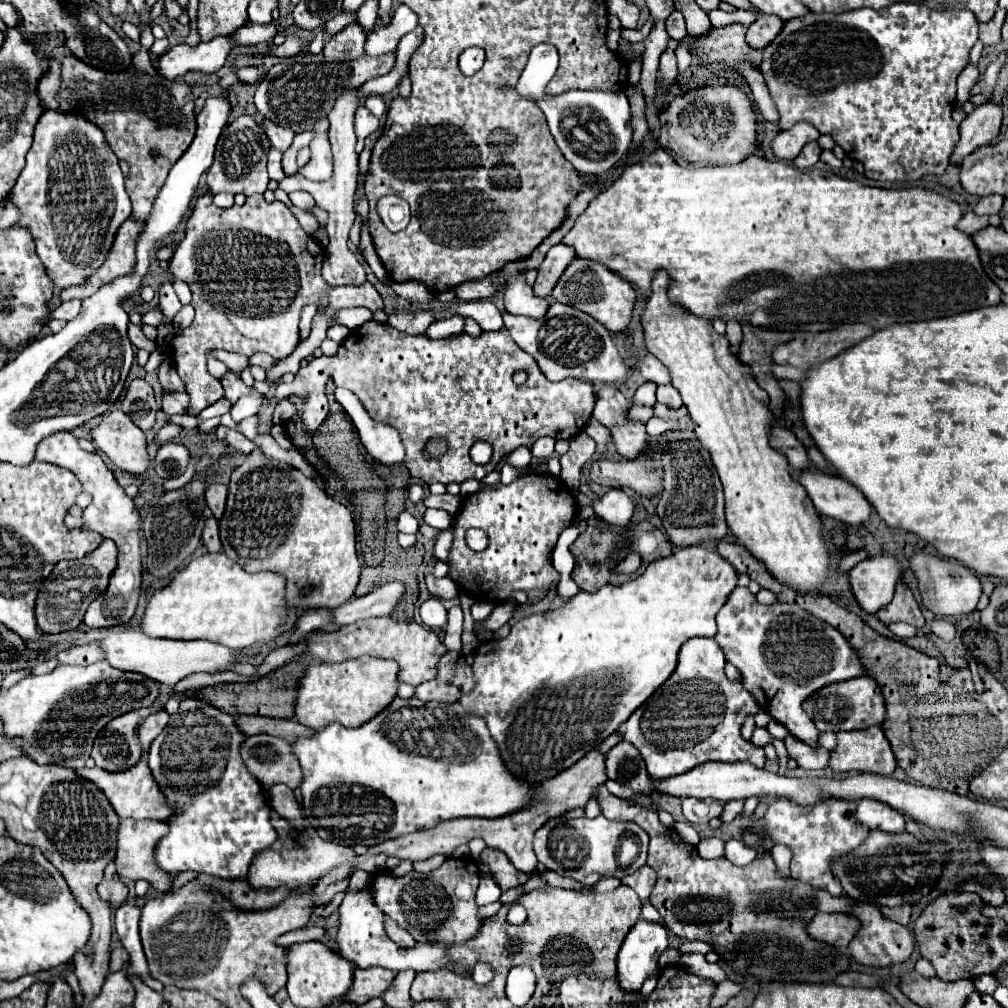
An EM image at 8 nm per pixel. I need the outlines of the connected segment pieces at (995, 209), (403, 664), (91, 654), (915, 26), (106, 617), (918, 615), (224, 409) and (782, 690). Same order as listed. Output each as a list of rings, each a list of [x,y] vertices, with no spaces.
[[[989,195],[989,197],[983,197],[979,199],[979,203],[975,205],[975,213],[977,215],[995,215],[999,213],[1003,207],[1003,199],[1001,197],[995,197],[995,195]]]
[[[373,617],[361,619],[335,633],[309,633],[307,655],[325,661],[325,663],[343,663],[363,655],[385,657],[399,661],[399,681],[409,685],[421,685],[431,681],[437,675],[437,663],[447,653],[447,647],[441,643],[433,629],[427,629],[415,621],[395,621],[391,617]]]
[[[89,643],[89,645],[79,645],[79,647],[71,647],[67,651],[61,651],[57,655],[59,663],[69,663],[69,665],[89,665],[89,663],[97,663],[105,659],[105,653],[101,651],[99,643]]]
[[[895,3],[895,5],[889,5],[887,9],[881,9],[881,11],[865,7],[865,9],[845,11],[845,13],[809,13],[805,17],[797,17],[793,21],[787,21],[785,29],[775,37],[775,41],[765,47],[763,63],[759,69],[769,85],[769,91],[773,95],[773,101],[775,101],[779,115],[781,115],[781,121],[777,127],[781,131],[785,131],[785,129],[791,129],[799,121],[809,121],[823,135],[831,135],[833,141],[851,159],[863,163],[865,175],[875,181],[909,183],[909,181],[921,179],[923,175],[941,175],[949,165],[949,153],[953,151],[953,145],[957,145],[957,141],[959,141],[957,123],[951,117],[953,107],[955,107],[955,91],[957,91],[955,81],[957,81],[959,73],[965,69],[965,65],[969,63],[969,51],[977,41],[977,31],[979,31],[977,17],[973,13],[969,13],[967,9],[957,9],[957,7],[931,9],[931,7],[919,5],[919,3]]]
[[[57,433],[53,437],[47,437],[39,447],[35,461],[45,461],[45,463],[57,463],[61,467],[71,469],[79,481],[83,483],[83,491],[93,495],[93,503],[83,511],[85,527],[81,529],[95,529],[103,537],[113,539],[117,545],[117,567],[111,573],[107,591],[99,595],[87,609],[85,613],[85,625],[87,627],[115,627],[115,625],[125,625],[131,621],[135,615],[139,595],[141,595],[141,549],[139,549],[139,531],[141,531],[141,511],[137,509],[135,501],[125,495],[123,487],[117,483],[115,475],[111,469],[103,463],[99,455],[91,455],[83,451],[77,443],[77,439],[71,433]]]
[[[905,579],[897,581],[897,589],[895,589],[893,601],[887,607],[883,607],[877,613],[877,617],[885,625],[897,623],[897,621],[909,623],[909,625],[913,625],[917,629],[921,629],[925,625],[925,617],[923,617],[919,605],[915,601],[915,595],[913,595],[913,591],[911,591],[911,587],[909,587],[909,583]]]
[[[221,399],[219,403],[215,403],[215,405],[211,405],[209,409],[205,409],[197,419],[199,419],[199,423],[201,423],[201,421],[211,419],[211,417],[221,417],[221,415],[225,415],[225,413],[229,413],[229,411],[231,411],[229,399]]]
[[[737,587],[731,593],[729,601],[717,613],[717,627],[719,627],[719,631],[715,635],[717,645],[721,645],[725,659],[739,669],[741,685],[753,695],[753,699],[759,703],[759,707],[763,711],[767,711],[777,723],[785,725],[789,729],[789,733],[793,737],[797,737],[799,741],[803,741],[805,745],[809,745],[813,749],[819,747],[819,743],[817,743],[819,729],[815,727],[811,717],[805,715],[801,703],[807,697],[811,697],[815,691],[819,691],[823,685],[863,677],[867,673],[865,665],[861,663],[857,651],[851,649],[849,641],[841,633],[837,633],[837,629],[827,625],[825,621],[819,623],[817,617],[813,617],[811,613],[805,613],[805,609],[801,609],[799,605],[791,605],[791,603],[759,605],[755,595],[751,595],[747,587]]]

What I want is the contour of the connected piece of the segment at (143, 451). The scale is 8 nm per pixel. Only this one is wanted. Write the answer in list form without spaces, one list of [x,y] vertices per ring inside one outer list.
[[[123,411],[105,413],[93,429],[93,443],[119,467],[131,475],[143,475],[149,467],[147,439]]]

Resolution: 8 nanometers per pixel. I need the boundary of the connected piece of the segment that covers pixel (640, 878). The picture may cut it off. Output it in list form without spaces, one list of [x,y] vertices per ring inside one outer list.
[[[647,865],[641,867],[637,873],[633,873],[633,875],[621,879],[621,883],[627,885],[627,887],[631,887],[631,889],[639,895],[639,899],[641,899],[643,903],[649,901],[649,895],[651,895],[651,889],[653,889],[655,881],[657,881],[657,877],[655,877],[653,869],[647,867]]]

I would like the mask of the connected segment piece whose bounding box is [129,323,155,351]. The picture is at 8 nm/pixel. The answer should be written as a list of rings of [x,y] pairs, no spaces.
[[[129,323],[129,341],[131,341],[135,347],[139,347],[139,349],[147,349],[147,351],[153,351],[153,349],[155,349],[155,347],[151,345],[151,341],[143,335],[141,327],[139,327],[139,325],[133,325],[133,323]]]

